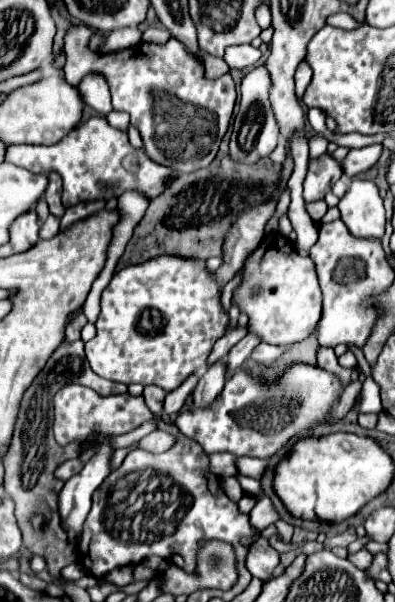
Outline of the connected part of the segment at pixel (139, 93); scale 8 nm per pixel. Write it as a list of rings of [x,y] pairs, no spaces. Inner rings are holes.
[[[84,24],[72,26],[66,35],[66,81],[78,85],[84,75],[100,73],[106,77],[112,93],[112,107],[126,111],[130,123],[140,131],[144,151],[150,159],[170,165],[180,173],[192,173],[208,167],[220,147],[228,129],[236,103],[236,85],[230,75],[206,79],[204,67],[178,43],[170,39],[166,45],[140,43],[124,51],[100,55],[90,51],[88,41],[93,29],[85,30]],[[190,63],[190,65],[178,65]]]

